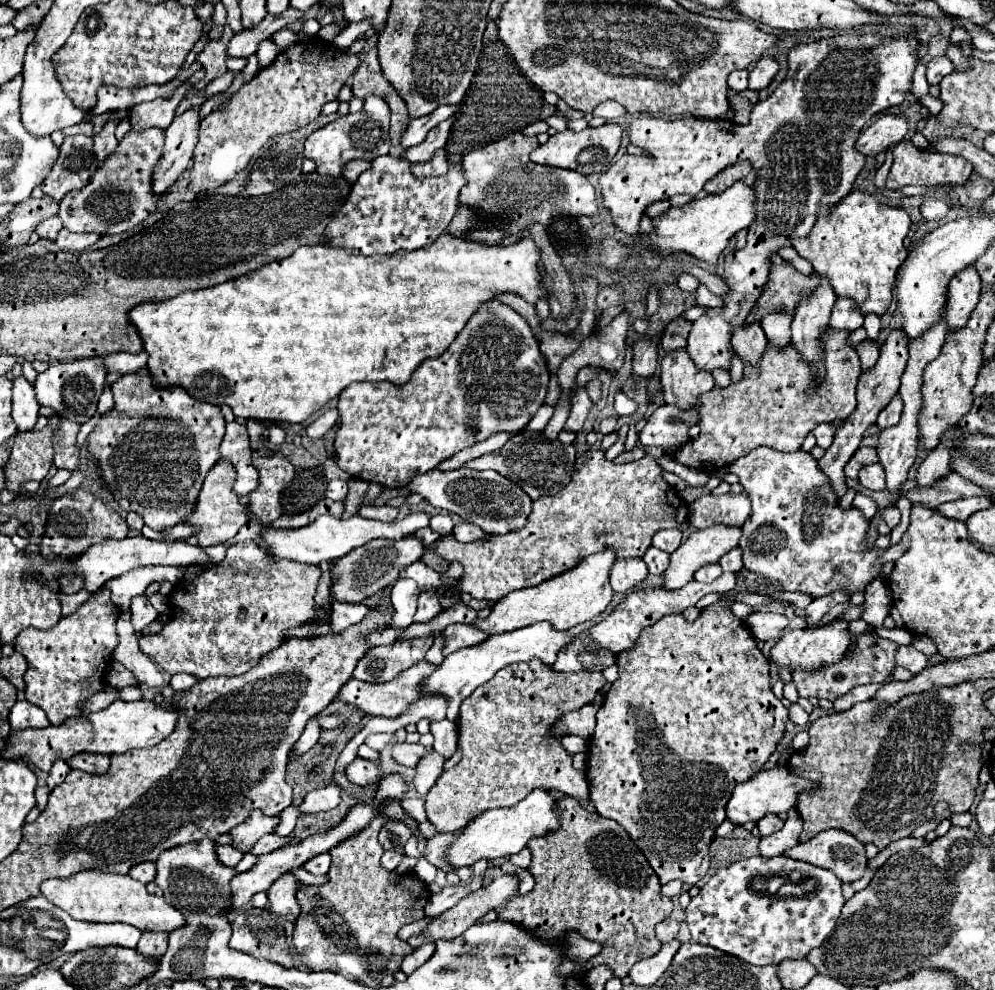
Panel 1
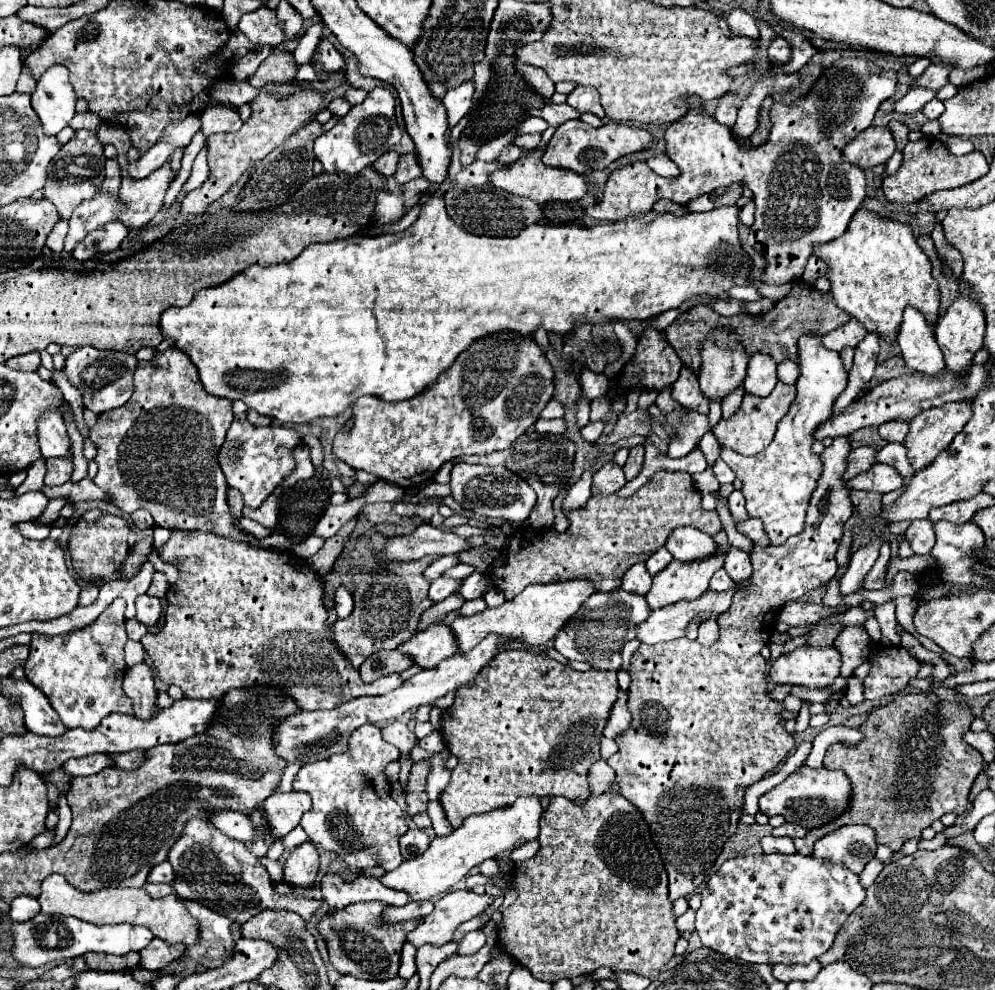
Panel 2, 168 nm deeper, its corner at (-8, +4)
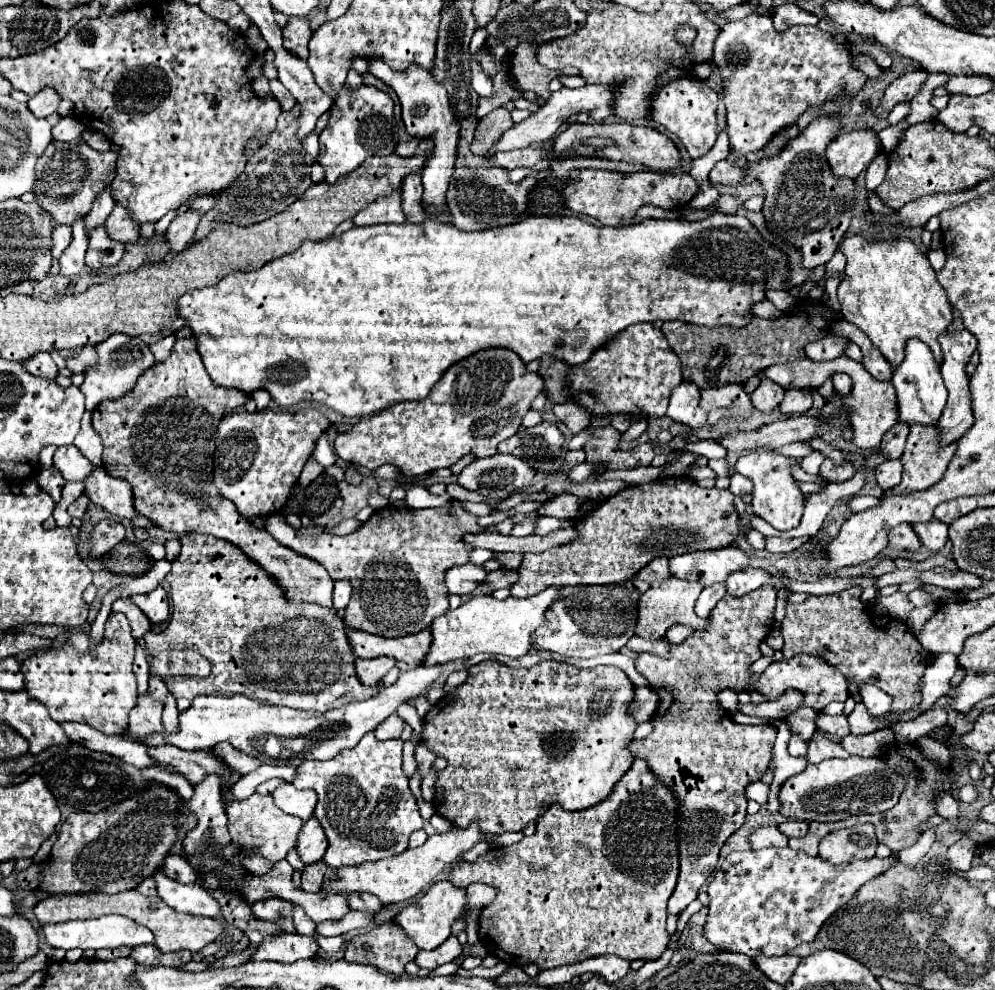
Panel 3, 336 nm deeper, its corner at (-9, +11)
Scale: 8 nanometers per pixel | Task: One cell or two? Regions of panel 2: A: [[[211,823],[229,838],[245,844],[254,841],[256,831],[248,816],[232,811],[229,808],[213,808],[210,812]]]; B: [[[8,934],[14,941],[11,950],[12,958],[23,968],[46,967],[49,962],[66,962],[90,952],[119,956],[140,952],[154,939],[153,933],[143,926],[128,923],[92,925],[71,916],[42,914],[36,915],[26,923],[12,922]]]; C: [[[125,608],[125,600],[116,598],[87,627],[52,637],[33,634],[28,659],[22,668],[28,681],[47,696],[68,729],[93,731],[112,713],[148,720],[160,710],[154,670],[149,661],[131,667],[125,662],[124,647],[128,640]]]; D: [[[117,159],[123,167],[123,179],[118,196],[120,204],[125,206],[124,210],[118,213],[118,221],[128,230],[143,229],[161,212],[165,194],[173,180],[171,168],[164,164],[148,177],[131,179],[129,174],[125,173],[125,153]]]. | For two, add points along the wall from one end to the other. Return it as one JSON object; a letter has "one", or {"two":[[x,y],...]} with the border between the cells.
{"A":"one","B":"one","C":{"two":[[128,667],[123,673],[122,688],[131,701],[134,714]]},"D":"one"}

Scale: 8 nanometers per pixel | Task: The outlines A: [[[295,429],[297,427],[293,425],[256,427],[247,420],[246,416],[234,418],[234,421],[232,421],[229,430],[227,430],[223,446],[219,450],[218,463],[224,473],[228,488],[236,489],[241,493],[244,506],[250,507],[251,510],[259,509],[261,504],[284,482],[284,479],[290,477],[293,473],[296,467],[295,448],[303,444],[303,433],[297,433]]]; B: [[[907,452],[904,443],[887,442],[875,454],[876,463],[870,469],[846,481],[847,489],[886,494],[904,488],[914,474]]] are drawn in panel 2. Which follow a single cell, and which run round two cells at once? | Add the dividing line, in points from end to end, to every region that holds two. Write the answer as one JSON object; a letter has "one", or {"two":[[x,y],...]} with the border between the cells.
{"A":"one","B":{"two":[[876,462],[890,464],[905,484]]}}

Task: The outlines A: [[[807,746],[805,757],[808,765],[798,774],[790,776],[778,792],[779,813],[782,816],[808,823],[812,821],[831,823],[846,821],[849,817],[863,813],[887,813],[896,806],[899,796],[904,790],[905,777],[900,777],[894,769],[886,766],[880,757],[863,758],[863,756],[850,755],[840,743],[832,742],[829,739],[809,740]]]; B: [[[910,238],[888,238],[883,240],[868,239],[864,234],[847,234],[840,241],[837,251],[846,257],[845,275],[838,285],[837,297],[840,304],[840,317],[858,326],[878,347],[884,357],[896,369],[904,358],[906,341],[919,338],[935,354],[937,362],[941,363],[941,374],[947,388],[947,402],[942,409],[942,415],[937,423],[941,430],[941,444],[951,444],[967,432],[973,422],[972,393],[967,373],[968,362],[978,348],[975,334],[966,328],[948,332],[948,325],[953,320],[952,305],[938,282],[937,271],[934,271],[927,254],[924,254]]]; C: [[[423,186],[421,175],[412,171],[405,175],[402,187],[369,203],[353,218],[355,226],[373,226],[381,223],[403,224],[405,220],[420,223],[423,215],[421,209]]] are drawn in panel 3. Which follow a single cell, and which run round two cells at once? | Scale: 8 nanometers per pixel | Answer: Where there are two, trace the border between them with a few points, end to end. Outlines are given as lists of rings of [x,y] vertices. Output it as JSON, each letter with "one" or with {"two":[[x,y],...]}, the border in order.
{"A":{"two":[[850,755],[847,758],[832,757],[817,763],[808,763]]},"B":{"two":[[946,331],[943,331],[937,338],[942,356],[941,362]]},"C":{"two":[[402,186],[402,208],[407,218]]}}

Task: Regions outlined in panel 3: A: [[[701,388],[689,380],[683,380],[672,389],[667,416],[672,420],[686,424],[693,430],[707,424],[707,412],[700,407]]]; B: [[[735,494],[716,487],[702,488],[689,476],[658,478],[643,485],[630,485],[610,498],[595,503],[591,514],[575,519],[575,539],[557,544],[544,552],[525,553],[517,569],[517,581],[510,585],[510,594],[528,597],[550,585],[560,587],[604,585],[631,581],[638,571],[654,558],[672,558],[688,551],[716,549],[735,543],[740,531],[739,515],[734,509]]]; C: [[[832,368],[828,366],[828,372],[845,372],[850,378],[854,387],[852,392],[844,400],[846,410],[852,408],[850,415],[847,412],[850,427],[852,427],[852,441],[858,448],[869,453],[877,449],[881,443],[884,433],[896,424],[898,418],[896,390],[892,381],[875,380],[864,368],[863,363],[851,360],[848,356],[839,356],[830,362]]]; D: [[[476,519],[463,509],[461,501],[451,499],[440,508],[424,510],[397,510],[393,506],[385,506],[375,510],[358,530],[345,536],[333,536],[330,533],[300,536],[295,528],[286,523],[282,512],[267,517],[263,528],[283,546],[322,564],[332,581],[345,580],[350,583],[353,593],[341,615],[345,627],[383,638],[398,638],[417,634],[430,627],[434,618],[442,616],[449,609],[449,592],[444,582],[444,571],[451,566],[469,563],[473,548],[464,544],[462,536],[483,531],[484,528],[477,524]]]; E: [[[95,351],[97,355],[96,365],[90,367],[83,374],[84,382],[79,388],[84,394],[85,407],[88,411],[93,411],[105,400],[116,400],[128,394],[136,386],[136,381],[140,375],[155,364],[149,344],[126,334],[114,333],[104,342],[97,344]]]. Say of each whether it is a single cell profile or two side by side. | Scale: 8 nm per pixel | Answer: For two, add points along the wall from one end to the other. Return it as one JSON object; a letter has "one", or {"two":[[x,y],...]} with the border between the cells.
{"A":"one","B":"one","C":"one","D":"one","E":"one"}

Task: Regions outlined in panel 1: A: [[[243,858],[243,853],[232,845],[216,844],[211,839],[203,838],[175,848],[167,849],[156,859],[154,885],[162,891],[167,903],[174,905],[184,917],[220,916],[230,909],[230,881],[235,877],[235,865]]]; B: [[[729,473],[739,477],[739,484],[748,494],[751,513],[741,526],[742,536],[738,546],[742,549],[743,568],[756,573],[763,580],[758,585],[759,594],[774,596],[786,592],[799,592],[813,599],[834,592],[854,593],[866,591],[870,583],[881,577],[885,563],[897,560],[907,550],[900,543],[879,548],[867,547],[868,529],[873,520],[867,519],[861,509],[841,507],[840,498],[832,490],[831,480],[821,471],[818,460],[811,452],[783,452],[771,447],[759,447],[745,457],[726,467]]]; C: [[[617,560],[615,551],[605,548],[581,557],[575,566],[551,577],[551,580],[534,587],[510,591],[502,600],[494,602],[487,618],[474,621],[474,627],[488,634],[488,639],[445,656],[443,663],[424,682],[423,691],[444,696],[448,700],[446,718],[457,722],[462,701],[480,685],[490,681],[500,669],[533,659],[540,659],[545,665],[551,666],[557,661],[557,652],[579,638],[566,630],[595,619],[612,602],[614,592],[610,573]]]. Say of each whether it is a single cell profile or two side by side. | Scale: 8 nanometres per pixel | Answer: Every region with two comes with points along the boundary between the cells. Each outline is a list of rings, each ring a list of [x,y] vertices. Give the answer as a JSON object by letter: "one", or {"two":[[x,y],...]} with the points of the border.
{"A":{"two":[[216,844],[213,847],[217,859],[222,864],[234,868]]},"B":"one","C":{"two":[[565,630],[557,629],[547,621],[540,621],[488,636]]}}

